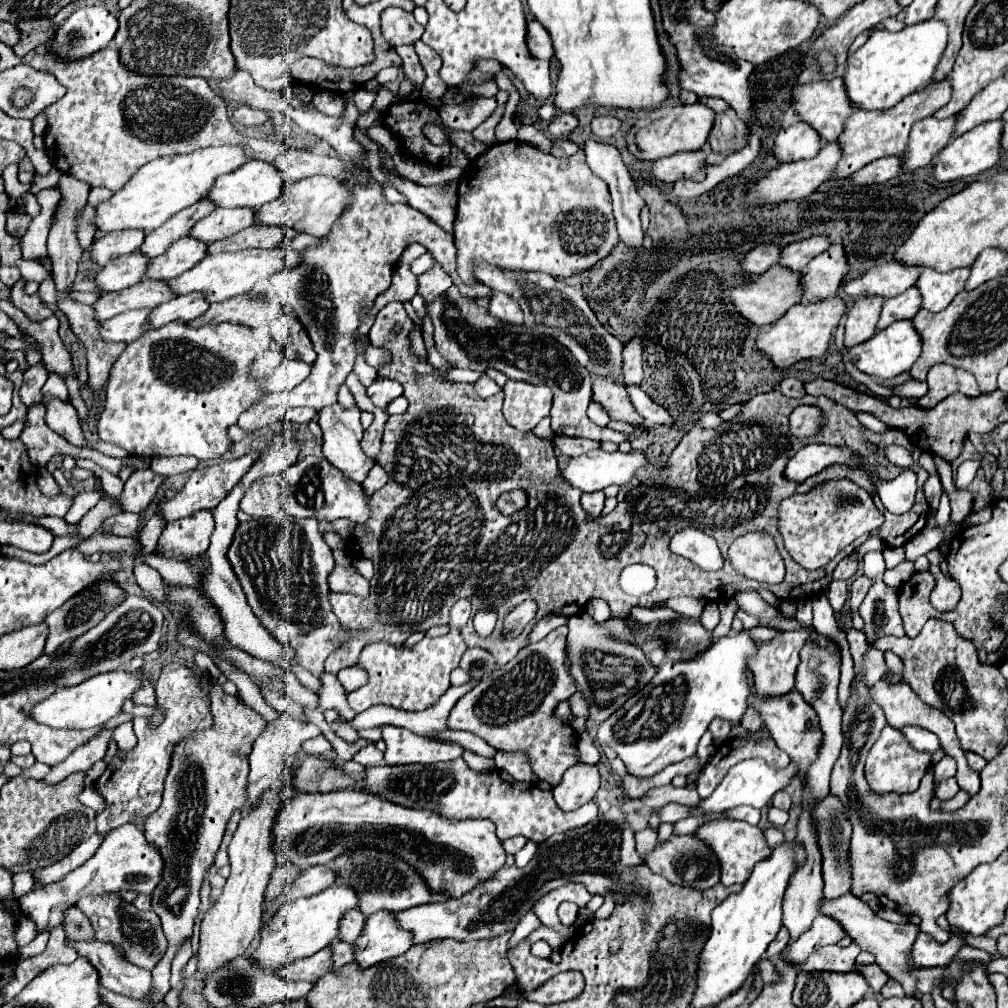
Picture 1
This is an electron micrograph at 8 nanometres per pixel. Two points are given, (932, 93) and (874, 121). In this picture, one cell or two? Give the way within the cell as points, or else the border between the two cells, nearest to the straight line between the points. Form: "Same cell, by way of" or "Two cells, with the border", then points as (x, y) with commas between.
Same cell, by way of (911, 116)

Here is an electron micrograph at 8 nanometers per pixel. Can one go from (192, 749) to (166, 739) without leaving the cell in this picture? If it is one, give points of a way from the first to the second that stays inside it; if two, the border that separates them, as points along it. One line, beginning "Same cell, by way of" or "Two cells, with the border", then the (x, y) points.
Two cells, with the border (146, 817), (156, 812), (157, 808), (161, 805), (164, 783), (169, 773), (170, 759), (172, 759), (174, 749), (184, 739), (193, 737)

